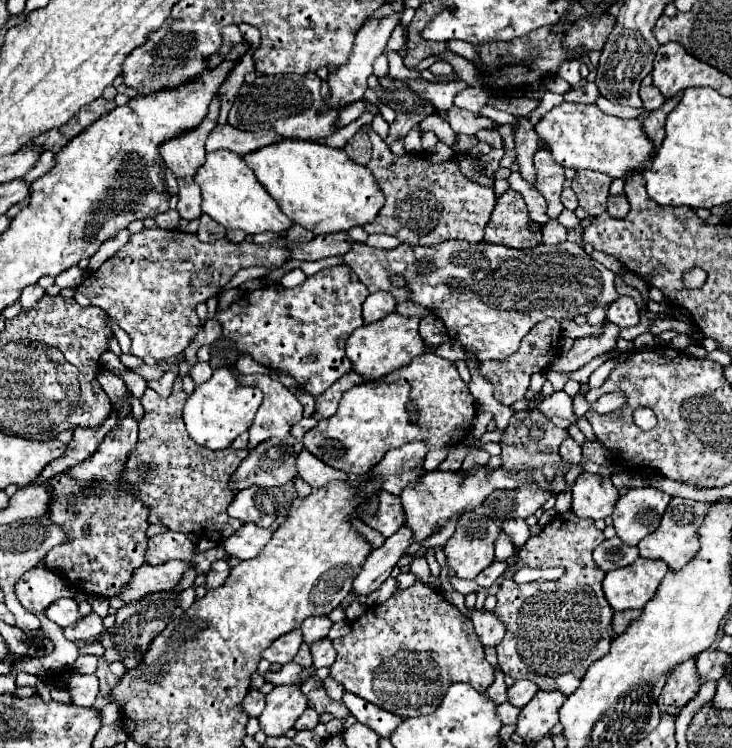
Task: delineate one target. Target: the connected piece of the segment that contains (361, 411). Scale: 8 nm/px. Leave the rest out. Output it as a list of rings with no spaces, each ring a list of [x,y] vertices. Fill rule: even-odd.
[[[428,314],[420,320],[419,333],[429,352],[420,354],[412,364],[398,368],[384,380],[366,382],[344,392],[334,416],[318,422],[316,428],[304,434],[304,448],[332,468],[352,476],[364,476],[382,456],[406,442],[422,440],[430,450],[456,446],[470,434],[470,424],[476,414],[476,404],[468,392],[468,384],[460,378],[450,360],[432,351],[450,340],[442,320]]]

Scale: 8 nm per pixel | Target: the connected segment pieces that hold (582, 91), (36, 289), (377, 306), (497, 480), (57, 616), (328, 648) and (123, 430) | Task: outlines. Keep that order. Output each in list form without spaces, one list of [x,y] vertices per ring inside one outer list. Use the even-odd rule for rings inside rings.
[[[588,82],[584,86],[578,86],[578,90],[570,90],[564,94],[566,102],[582,102],[582,104],[594,104],[598,98],[598,88],[594,82]]]
[[[38,284],[28,286],[28,288],[22,292],[22,296],[20,296],[20,304],[22,304],[22,308],[32,308],[32,306],[36,306],[36,302],[38,302],[44,294],[46,294],[44,288],[40,288]]]
[[[374,292],[364,302],[364,322],[372,324],[396,310],[396,300],[388,292]]]
[[[478,468],[470,476],[436,470],[436,472],[424,474],[416,484],[410,484],[408,488],[404,488],[400,498],[402,498],[404,512],[406,512],[406,524],[414,532],[414,542],[422,542],[424,538],[436,534],[436,524],[444,526],[454,514],[462,512],[464,508],[480,506],[490,492],[494,492],[498,488],[516,488],[522,484],[528,484],[528,480],[522,478],[522,474],[508,476],[502,468],[490,472],[488,476],[486,476],[486,468]]]
[[[60,598],[60,600],[56,600],[44,614],[52,622],[62,626],[62,628],[72,626],[76,620],[82,618],[82,614],[78,612],[78,602],[74,598]]]
[[[322,638],[318,642],[314,642],[310,646],[312,650],[312,656],[314,656],[314,666],[316,668],[322,668],[322,666],[332,666],[334,664],[334,658],[336,658],[336,650],[332,646],[332,642],[328,638]]]
[[[126,416],[114,426],[114,432],[104,436],[100,448],[78,466],[54,476],[50,520],[62,526],[72,536],[68,544],[62,544],[48,552],[44,564],[48,570],[60,570],[66,578],[82,588],[86,594],[98,594],[104,598],[118,596],[120,590],[130,584],[136,568],[144,564],[148,546],[148,508],[132,494],[118,492],[118,478],[128,460],[128,454],[136,448],[138,422]],[[84,526],[90,526],[90,534],[84,534]]]

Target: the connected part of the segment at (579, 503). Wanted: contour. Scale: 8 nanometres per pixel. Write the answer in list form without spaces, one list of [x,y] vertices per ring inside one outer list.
[[[582,472],[572,486],[572,512],[580,518],[608,518],[618,502],[618,488],[610,476]]]

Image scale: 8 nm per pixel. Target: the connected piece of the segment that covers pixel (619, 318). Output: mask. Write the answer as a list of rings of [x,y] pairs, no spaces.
[[[620,296],[616,302],[610,304],[610,308],[608,308],[608,320],[614,322],[616,326],[620,326],[620,328],[638,326],[638,324],[640,324],[638,306],[634,304],[632,298]]]

